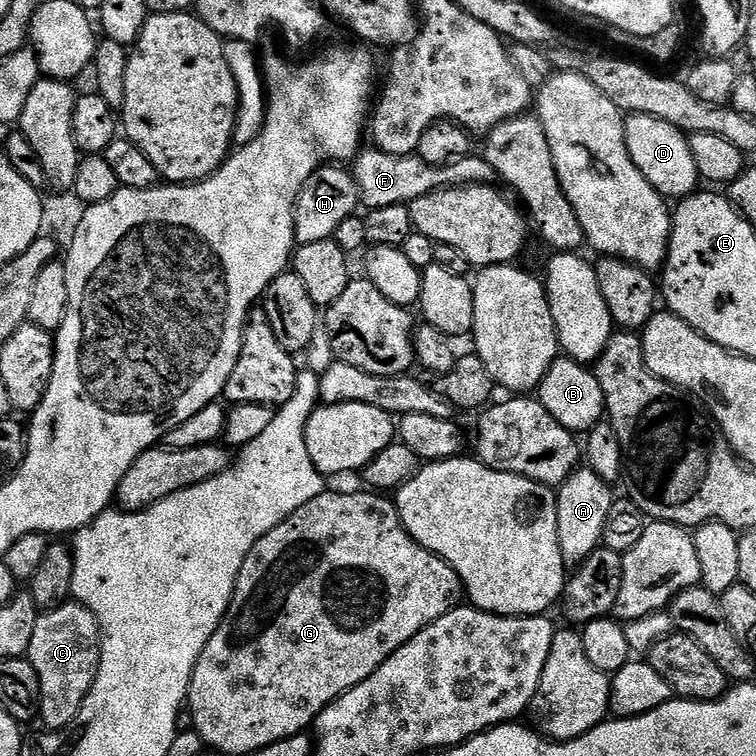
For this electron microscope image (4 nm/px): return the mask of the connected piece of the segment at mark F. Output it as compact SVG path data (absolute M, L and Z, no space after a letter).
M375 146L365 147L363 151L357 155L354 163L351 165L350 171L356 177L356 184L360 187L360 198L365 209L381 208L382 206L398 206L399 204L413 204L418 198L422 198L426 194L436 192L439 188L461 188L464 184L492 184L497 179L494 166L490 166L490 162L486 162L483 155L473 154L462 158L462 162L454 162L446 166L430 166L426 162L422 162L419 156L413 154L411 156L391 156L385 152L381 152Z

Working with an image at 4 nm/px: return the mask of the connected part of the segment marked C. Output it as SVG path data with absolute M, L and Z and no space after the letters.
M75 602L41 611L38 622L34 622L34 634L26 659L34 666L34 674L38 674L39 723L44 723L48 730L67 728L75 722L98 674L100 624L96 615Z

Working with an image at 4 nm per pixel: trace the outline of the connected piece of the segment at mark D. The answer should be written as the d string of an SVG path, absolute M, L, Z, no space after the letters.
M650 114L629 115L624 121L626 150L630 150L630 158L634 158L634 166L642 170L646 182L654 186L665 198L683 198L697 191L701 183L698 166L694 166L694 154L690 154L688 136L678 126L670 126L670 122L662 122L662 118L654 118Z

